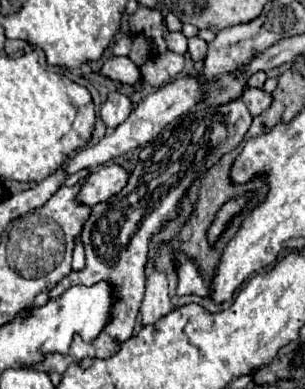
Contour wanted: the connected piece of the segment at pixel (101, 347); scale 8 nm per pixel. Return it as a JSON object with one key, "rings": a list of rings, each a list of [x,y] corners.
{"rings":[[[236,99],[220,107],[198,103],[188,113],[172,121],[160,133],[160,137],[156,137],[146,147],[142,147],[128,185],[116,197],[96,203],[92,207],[88,221],[82,227],[80,241],[86,251],[86,267],[82,271],[72,271],[56,287],[48,291],[48,297],[60,297],[60,293],[64,293],[64,289],[70,289],[72,285],[94,285],[96,281],[102,279],[112,281],[118,299],[112,309],[112,321],[106,325],[104,333],[100,333],[96,341],[84,343],[80,337],[74,337],[68,355],[56,355],[56,353],[48,355],[40,365],[36,365],[36,369],[44,373],[50,371],[64,373],[70,363],[82,361],[84,357],[108,359],[120,351],[122,343],[128,337],[132,337],[138,307],[144,297],[144,265],[148,257],[150,239],[178,215],[180,201],[186,189],[192,185],[192,181],[198,179],[212,165],[216,165],[222,159],[222,155],[238,147],[250,123],[252,123],[252,115],[242,99]]]}

